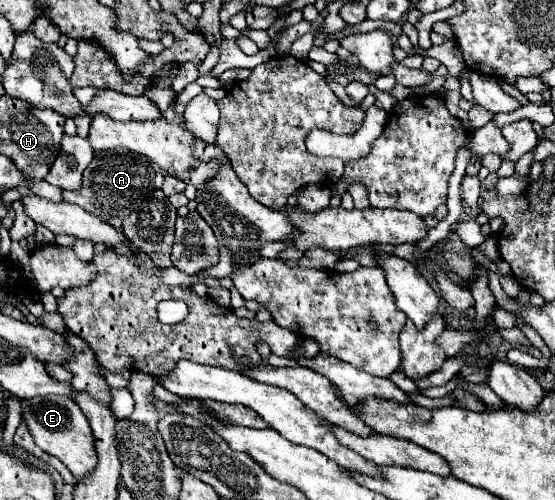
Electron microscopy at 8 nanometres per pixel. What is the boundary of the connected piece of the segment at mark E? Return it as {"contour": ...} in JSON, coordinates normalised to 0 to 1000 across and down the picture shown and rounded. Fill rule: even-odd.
{"contour":[[[95,790],[59,794],[59,798],[38,798],[38,814],[41,814],[41,842],[49,846],[63,886],[81,906],[106,914],[139,958],[153,954],[171,934],[175,914],[168,898],[168,866],[160,858],[157,834],[146,826],[142,810],[132,798],[95,794]]]}

